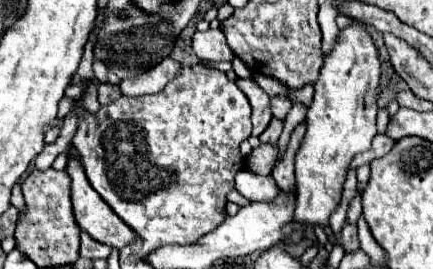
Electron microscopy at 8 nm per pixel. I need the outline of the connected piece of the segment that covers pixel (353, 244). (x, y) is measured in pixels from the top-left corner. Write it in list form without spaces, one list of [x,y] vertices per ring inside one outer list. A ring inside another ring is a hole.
[[[344,224],[344,230],[342,230],[342,236],[340,236],[340,242],[344,246],[346,252],[352,252],[352,250],[358,250],[358,236],[356,236],[356,226],[352,224]]]

